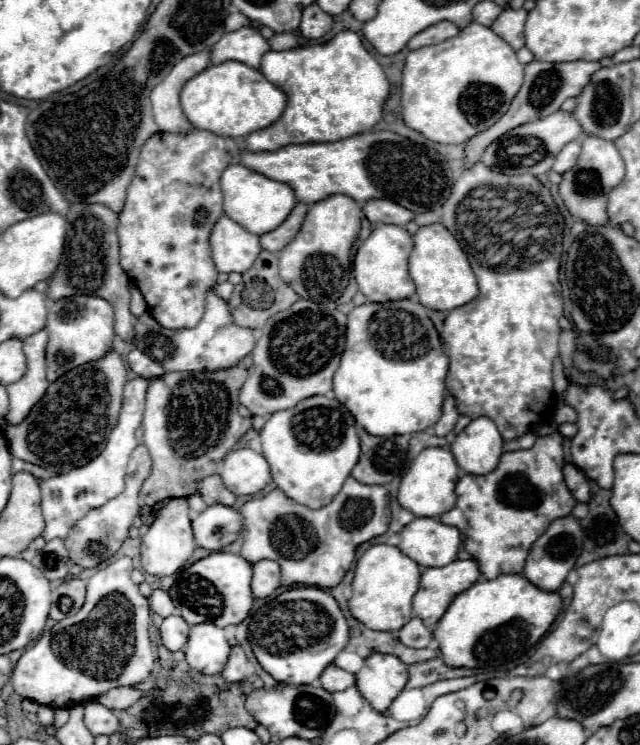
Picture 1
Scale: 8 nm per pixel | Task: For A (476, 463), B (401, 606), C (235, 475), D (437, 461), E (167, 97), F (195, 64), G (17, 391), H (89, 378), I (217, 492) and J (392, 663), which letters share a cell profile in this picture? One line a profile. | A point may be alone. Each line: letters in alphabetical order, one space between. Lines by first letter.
A
B
C
D
E F
G
H
I
J

